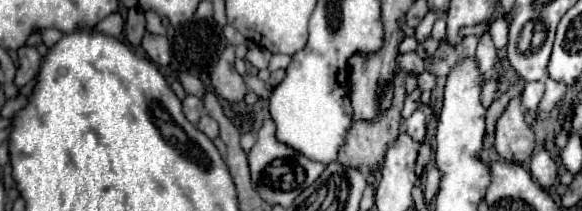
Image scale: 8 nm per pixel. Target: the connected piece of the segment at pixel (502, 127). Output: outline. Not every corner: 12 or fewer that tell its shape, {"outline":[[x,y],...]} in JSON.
{"outline":[[513,99],[495,131],[495,149],[509,163],[531,157],[535,137]]}

